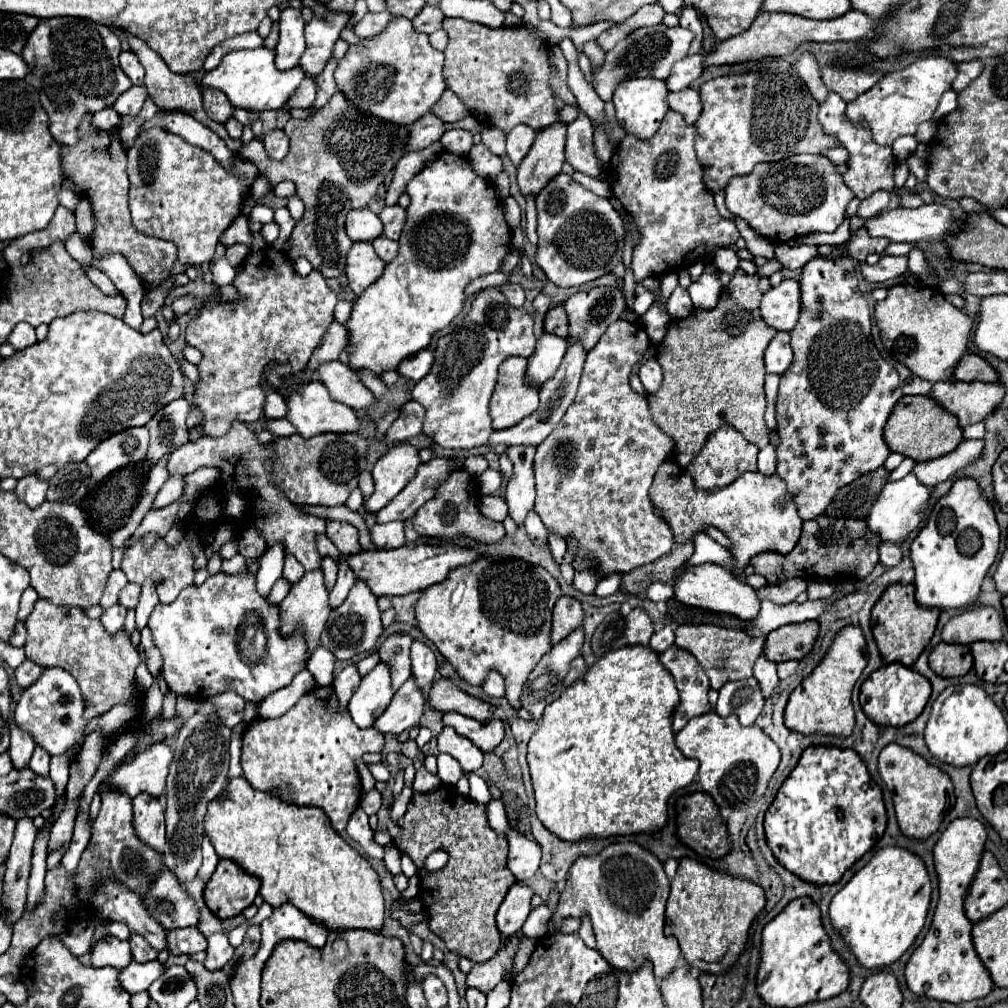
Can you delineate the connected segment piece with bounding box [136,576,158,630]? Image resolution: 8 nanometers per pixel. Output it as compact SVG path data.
M148 576L148 580L144 580L144 584L142 584L142 594L140 594L140 600L136 606L136 628L138 630L142 630L148 624L148 616L156 604L158 604L156 584L152 584L152 578Z

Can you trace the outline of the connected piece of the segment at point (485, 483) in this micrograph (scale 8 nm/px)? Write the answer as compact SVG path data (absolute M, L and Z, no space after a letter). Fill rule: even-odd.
M486 470L480 476L480 492L482 494L494 494L502 484L502 474L498 470Z

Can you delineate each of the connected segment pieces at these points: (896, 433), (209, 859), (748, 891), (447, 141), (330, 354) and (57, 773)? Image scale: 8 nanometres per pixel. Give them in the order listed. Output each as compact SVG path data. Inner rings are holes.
M904 396L896 404L894 412L890 414L886 422L884 440L892 452L898 452L916 462L926 462L926 460L934 460L952 452L962 440L962 428L958 424L958 418L950 414L946 408L942 408L934 398Z
M204 838L204 842L202 842L202 858L204 858L204 862L202 862L202 868L198 872L198 878L208 882L216 870L216 864L218 864L218 856L216 856L212 844L208 844L208 838Z
M682 858L676 876L670 880L670 896L666 902L666 934L678 938L682 956L692 968L712 974L724 972L736 962L738 954L744 950L750 924L756 918L756 914L764 908L764 904L766 904L766 894L764 888L760 888L758 884L740 876L730 876L728 872L714 870L706 864L698 864L690 858Z
M448 130L444 136L442 136L442 148L446 152L452 152L456 156L466 156L472 148L472 134L466 132L466 130Z
M332 322L328 326L328 332L322 338L322 344L312 352L308 368L316 370L322 362L330 362L330 360L338 360L340 348L344 348L348 344L348 328L340 322Z
M60 754L60 756L50 758L50 778L56 784L56 794L58 796L64 792L66 782L68 782L68 766L70 766L70 760L66 760L66 758L70 758L70 756Z

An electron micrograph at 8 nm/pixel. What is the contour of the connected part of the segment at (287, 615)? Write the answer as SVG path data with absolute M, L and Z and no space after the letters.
M322 568L306 572L296 584L292 584L288 596L280 604L280 612L282 632L288 634L296 628L302 628L302 632L306 634L308 650L314 652L320 644L320 632L330 614Z

